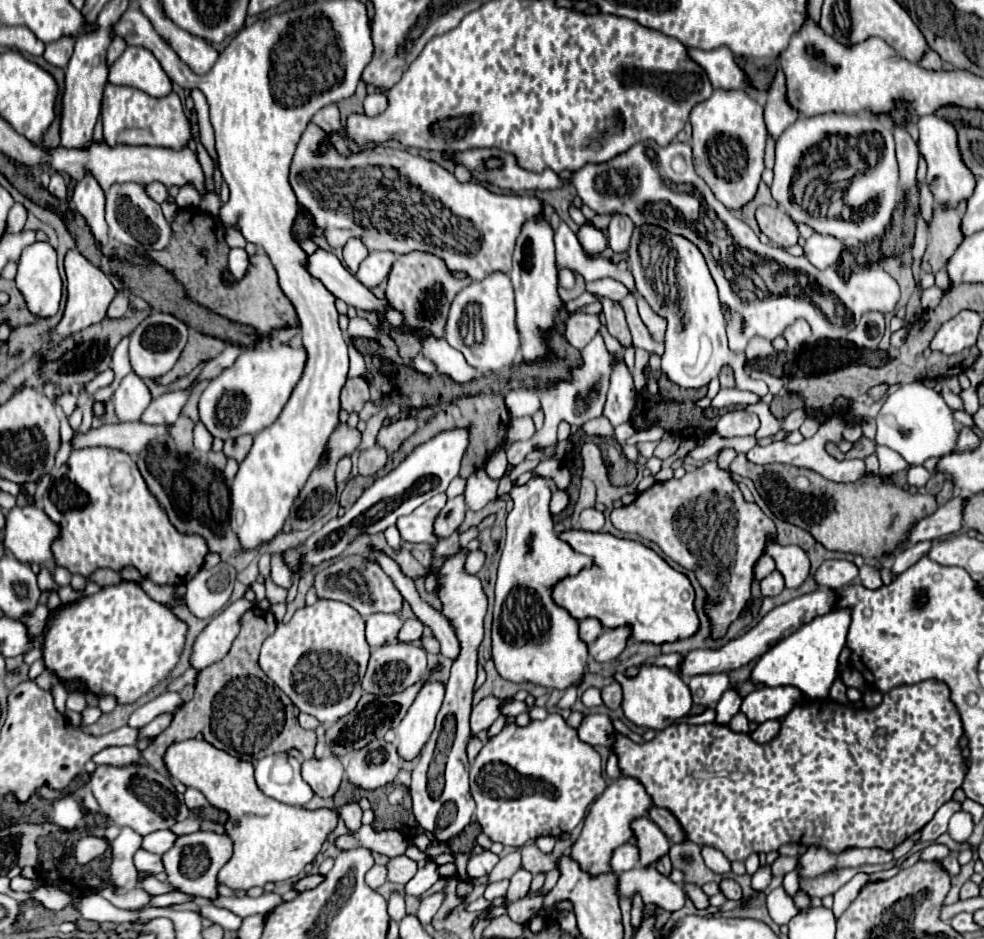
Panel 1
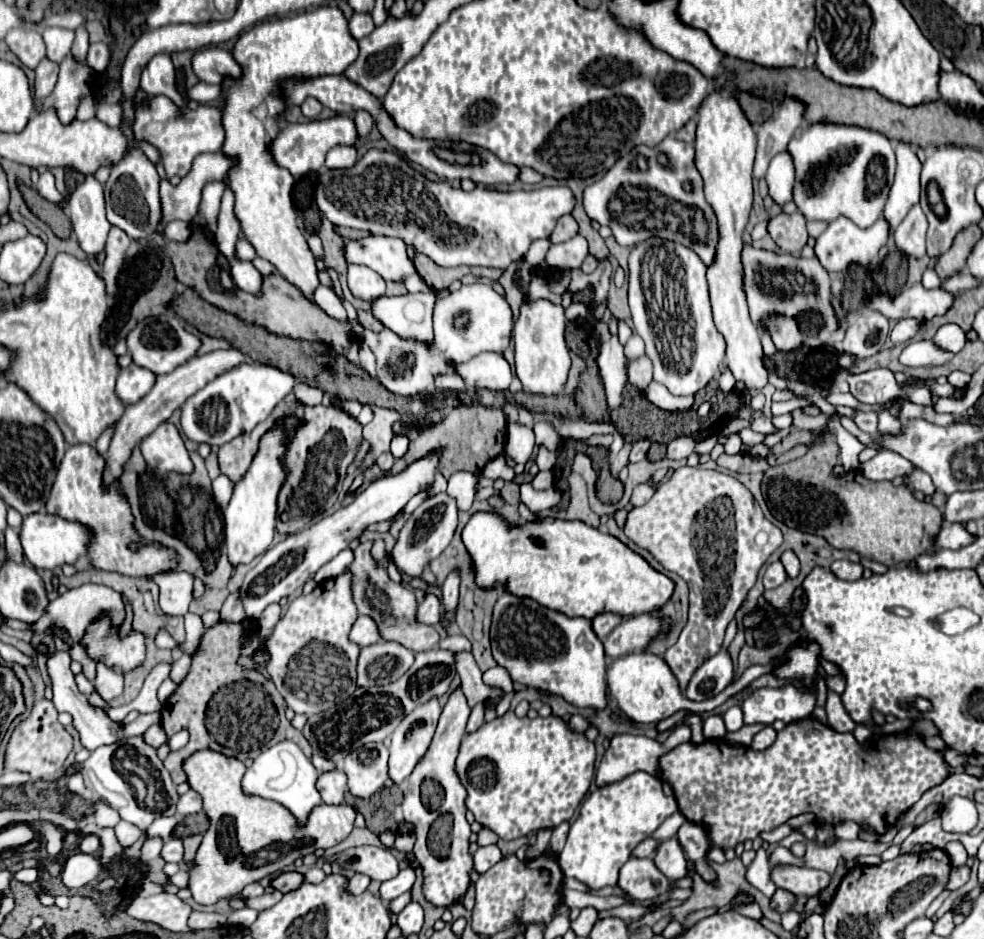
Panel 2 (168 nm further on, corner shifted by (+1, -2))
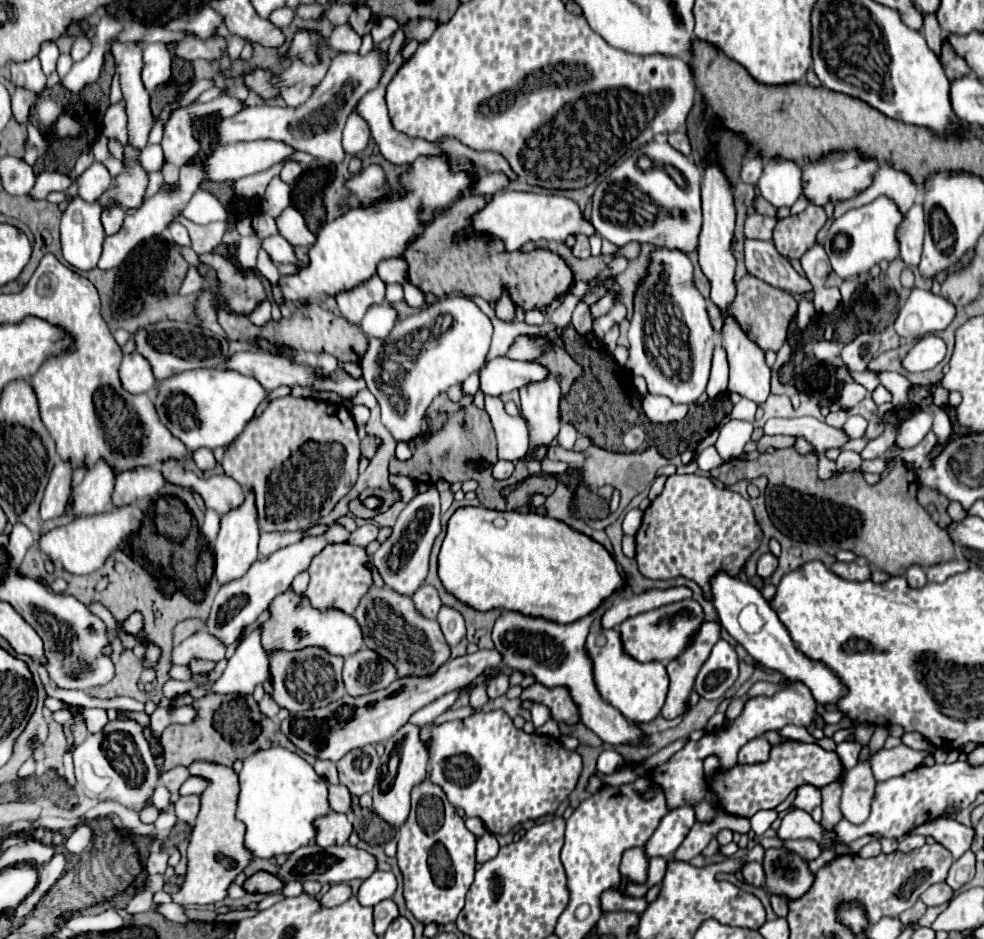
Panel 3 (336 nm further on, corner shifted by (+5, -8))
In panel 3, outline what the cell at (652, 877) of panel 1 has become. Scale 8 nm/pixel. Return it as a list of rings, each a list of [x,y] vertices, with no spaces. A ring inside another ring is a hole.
[[[629,848],[621,860],[621,876],[633,884],[647,884],[649,860],[643,854],[643,848]]]

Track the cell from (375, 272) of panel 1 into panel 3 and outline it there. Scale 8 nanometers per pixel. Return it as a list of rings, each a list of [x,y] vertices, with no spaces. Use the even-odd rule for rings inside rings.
[[[375,274],[369,280],[353,286],[351,290],[343,290],[337,294],[337,304],[345,320],[351,324],[359,324],[365,312],[371,306],[377,306],[385,300],[385,282]]]

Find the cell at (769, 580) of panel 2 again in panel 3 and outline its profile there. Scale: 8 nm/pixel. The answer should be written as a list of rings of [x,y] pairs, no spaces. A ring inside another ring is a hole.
[[[773,554],[761,556],[761,560],[757,562],[757,574],[759,574],[763,580],[767,580],[767,578],[773,576],[775,570],[777,570],[777,558],[775,558]]]

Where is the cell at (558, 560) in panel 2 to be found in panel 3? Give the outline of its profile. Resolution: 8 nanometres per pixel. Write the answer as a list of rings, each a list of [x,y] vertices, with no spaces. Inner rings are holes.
[[[459,508],[449,524],[439,552],[439,578],[447,592],[477,610],[501,608],[529,616],[541,616],[559,624],[577,622],[603,606],[611,594],[627,588],[627,578],[619,572],[615,558],[593,538],[541,514],[497,512],[489,508]]]

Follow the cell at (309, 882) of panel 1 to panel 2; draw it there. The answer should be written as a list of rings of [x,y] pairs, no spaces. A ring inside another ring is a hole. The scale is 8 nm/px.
[[[281,872],[275,880],[271,880],[271,886],[281,890],[283,894],[299,888],[299,884],[303,884],[303,876],[299,872]]]

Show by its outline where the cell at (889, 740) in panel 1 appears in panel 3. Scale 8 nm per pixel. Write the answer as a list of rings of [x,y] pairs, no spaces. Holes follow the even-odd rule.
[[[783,740],[781,744],[775,744],[771,748],[771,756],[767,762],[737,764],[727,770],[719,768],[713,780],[707,782],[707,788],[713,790],[719,808],[723,808],[727,814],[739,818],[751,818],[759,810],[775,810],[781,802],[787,800],[791,792],[795,792],[803,784],[825,788],[833,782],[839,782],[841,776],[843,776],[843,764],[837,752],[823,750],[819,744]]]

